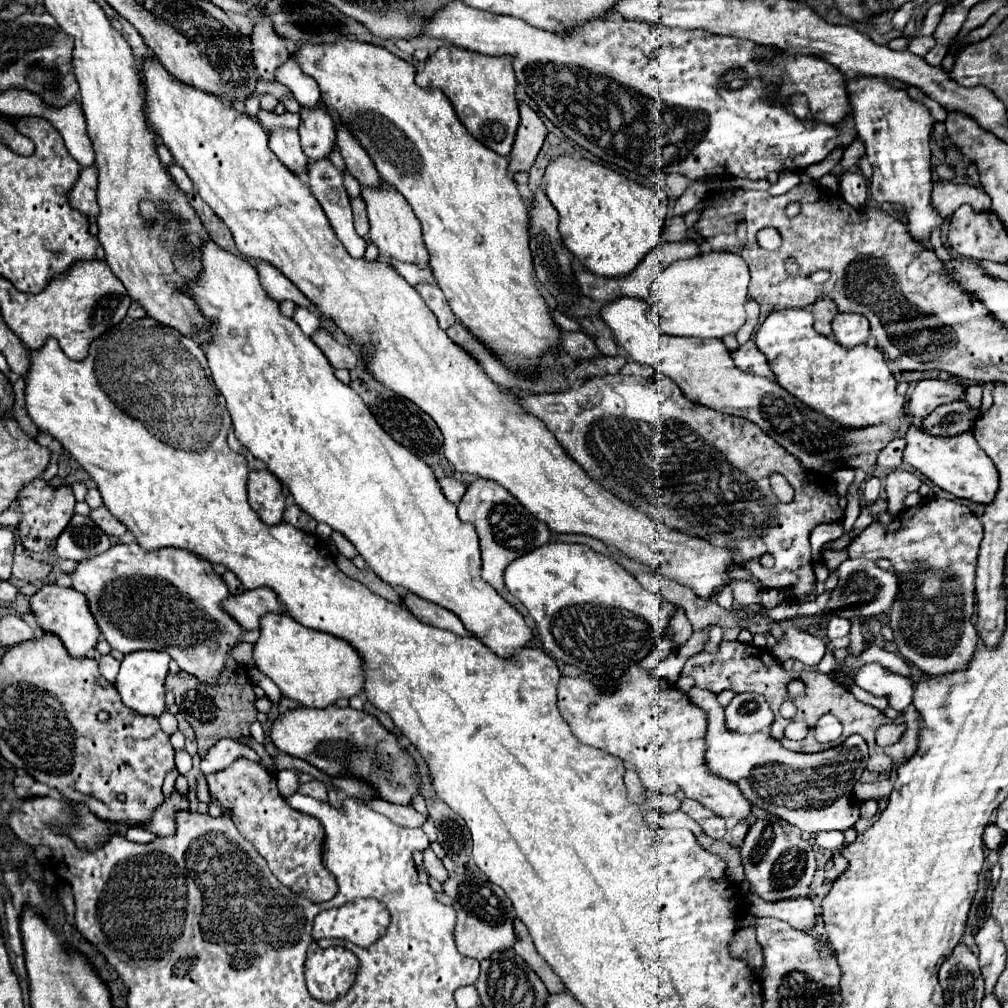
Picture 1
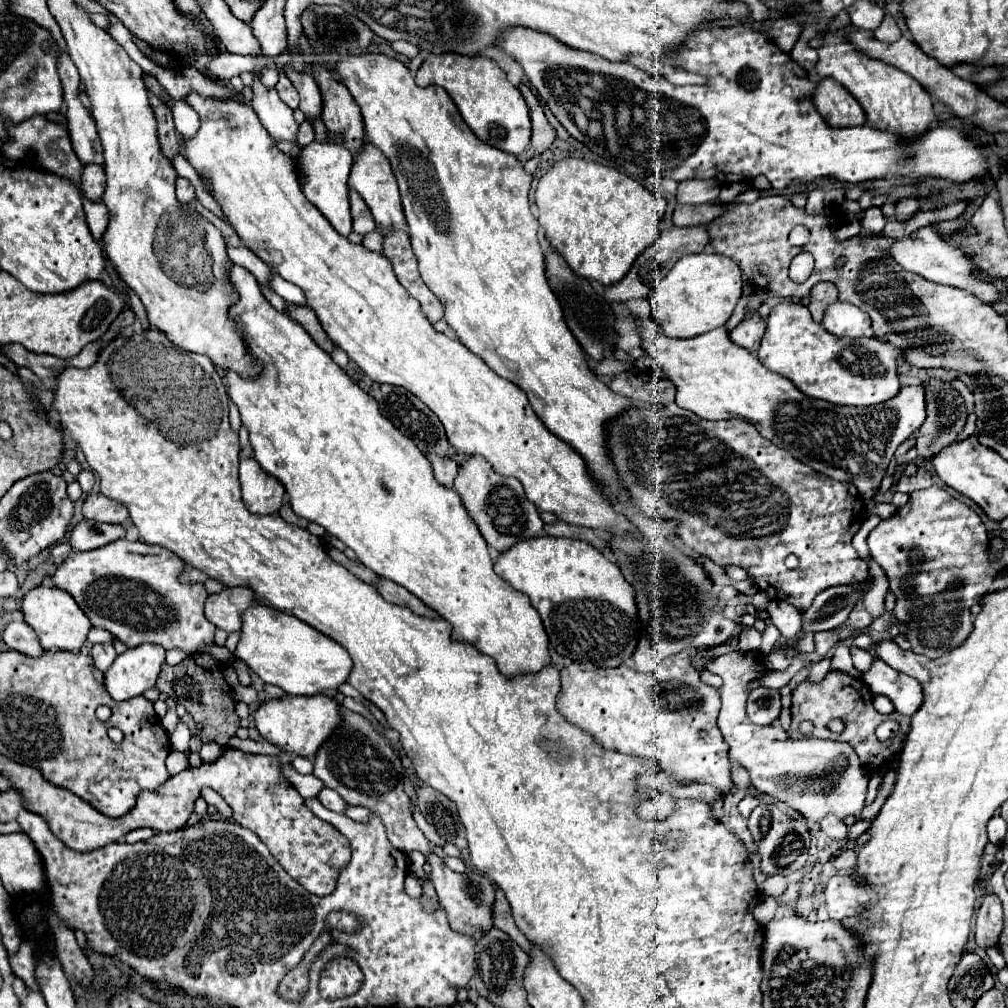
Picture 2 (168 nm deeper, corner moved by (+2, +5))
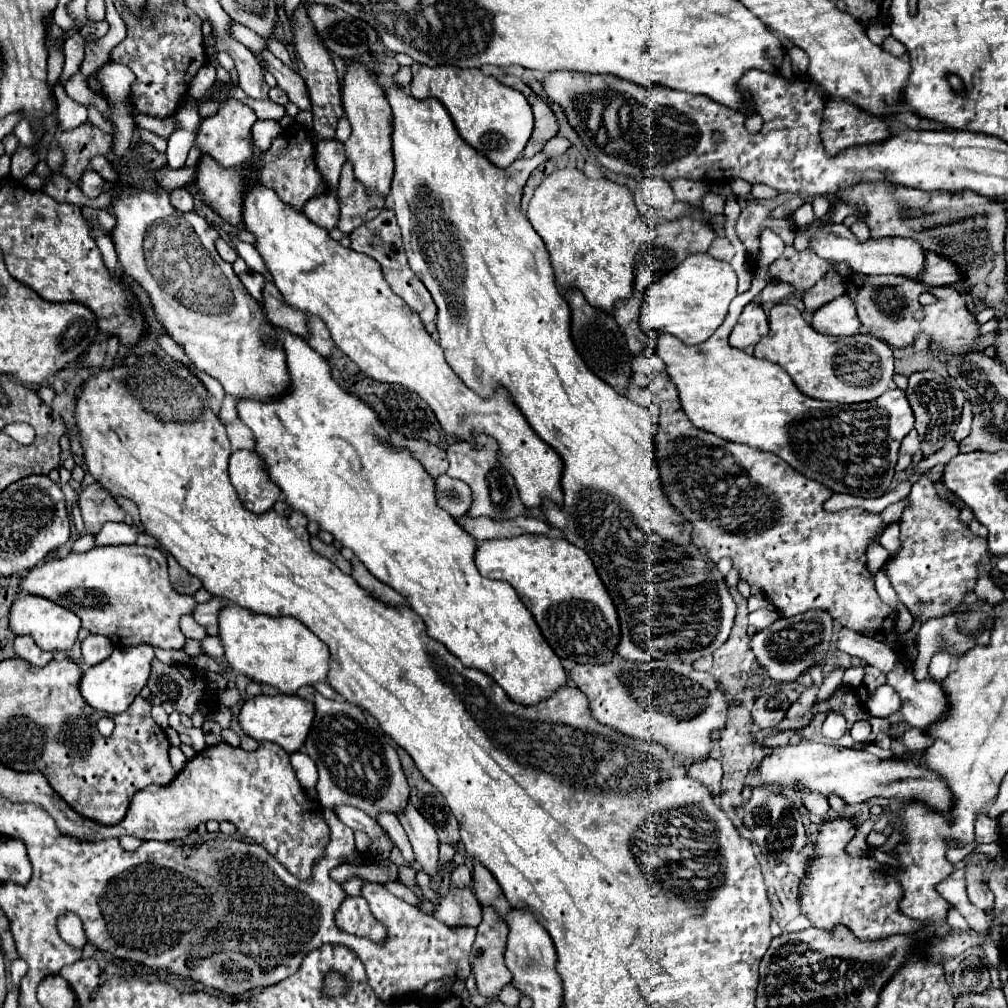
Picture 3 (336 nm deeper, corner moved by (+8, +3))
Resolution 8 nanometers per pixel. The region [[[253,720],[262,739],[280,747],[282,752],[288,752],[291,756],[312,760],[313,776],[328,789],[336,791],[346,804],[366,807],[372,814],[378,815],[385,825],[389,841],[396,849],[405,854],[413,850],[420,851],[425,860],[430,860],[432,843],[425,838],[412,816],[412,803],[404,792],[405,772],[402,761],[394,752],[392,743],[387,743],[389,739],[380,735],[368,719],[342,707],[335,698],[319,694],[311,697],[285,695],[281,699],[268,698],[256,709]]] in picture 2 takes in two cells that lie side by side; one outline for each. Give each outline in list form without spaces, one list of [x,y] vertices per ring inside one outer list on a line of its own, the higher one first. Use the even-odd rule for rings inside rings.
[[[319,694],[311,697],[285,695],[281,699],[268,698],[256,709],[255,727],[262,739],[280,747],[291,756],[314,760],[315,754],[343,721],[342,704],[335,698]]]
[[[342,707],[343,721],[324,741],[314,757],[312,774],[325,787],[336,791],[348,805],[359,805],[378,815],[383,821],[387,837],[399,851],[416,850],[430,860],[432,843],[420,831],[411,813],[412,803],[404,792],[404,768],[392,743],[372,727],[371,722],[359,713]]]

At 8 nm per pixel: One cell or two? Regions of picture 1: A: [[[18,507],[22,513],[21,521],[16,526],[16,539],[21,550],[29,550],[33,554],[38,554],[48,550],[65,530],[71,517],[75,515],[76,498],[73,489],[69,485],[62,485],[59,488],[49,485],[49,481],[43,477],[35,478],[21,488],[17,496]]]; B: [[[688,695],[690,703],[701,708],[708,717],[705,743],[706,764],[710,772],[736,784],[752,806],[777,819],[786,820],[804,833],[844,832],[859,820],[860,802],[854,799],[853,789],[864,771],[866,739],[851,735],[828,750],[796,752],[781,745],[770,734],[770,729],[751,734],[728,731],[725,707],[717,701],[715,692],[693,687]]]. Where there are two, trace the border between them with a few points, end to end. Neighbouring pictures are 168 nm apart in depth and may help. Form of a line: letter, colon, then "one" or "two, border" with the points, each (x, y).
A: one
B: one

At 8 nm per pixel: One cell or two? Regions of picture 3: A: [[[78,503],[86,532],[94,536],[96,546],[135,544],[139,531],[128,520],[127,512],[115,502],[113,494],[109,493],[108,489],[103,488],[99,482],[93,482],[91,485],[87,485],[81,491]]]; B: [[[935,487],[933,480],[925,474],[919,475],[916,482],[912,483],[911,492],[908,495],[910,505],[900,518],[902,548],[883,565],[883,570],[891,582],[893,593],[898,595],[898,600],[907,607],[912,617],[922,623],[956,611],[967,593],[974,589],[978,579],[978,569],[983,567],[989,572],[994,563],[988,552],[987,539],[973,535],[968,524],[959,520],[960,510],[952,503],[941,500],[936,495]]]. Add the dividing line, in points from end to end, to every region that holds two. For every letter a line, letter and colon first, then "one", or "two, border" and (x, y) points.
A: two, border (128, 520), (110, 521), (93, 535)
B: one

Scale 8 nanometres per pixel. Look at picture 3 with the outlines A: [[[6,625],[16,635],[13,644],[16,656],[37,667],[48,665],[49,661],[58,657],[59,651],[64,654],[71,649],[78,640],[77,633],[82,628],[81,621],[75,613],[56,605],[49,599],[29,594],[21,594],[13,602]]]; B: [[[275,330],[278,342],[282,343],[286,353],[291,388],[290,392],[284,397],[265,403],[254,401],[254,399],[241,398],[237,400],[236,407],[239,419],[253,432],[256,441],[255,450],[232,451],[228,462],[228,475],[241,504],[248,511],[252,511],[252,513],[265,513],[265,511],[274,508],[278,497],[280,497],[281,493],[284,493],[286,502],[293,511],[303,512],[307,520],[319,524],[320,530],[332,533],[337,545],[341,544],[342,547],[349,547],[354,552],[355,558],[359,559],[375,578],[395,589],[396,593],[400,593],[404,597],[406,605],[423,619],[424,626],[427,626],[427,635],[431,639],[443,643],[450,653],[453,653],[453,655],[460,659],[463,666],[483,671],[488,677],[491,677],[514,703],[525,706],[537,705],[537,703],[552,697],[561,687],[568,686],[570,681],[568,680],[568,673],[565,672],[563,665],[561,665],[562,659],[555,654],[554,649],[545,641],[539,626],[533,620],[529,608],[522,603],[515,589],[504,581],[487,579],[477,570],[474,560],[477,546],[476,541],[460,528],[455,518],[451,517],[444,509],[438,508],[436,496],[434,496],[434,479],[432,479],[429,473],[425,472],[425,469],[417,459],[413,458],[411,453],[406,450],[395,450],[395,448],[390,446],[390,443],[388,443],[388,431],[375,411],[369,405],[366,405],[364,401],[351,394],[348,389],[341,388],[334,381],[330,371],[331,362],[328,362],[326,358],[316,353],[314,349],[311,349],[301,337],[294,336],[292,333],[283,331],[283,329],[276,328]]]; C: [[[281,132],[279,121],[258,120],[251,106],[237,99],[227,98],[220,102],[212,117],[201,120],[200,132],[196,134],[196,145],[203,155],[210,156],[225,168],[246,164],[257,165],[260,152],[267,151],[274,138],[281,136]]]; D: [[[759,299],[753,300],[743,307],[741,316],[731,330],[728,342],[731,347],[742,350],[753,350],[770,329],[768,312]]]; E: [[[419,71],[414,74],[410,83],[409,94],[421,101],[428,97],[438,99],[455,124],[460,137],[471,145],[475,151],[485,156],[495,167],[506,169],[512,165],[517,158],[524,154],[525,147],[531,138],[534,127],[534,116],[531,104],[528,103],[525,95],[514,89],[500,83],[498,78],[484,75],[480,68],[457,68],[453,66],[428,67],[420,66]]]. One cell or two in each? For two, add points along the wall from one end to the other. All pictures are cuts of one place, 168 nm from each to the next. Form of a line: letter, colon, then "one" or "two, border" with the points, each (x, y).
A: two, border (16, 636), (27, 634), (41, 648), (57, 653)
B: two, border (255, 450), (263, 461), (270, 479), (282, 492)
C: two, border (258, 120), (251, 126), (249, 138), (259, 152)
D: one
E: one

